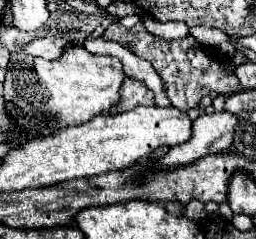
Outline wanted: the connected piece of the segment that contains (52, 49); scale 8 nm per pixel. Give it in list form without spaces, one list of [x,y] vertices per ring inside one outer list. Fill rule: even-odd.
[[[37,36],[33,38],[29,44],[23,46],[23,50],[31,56],[41,56],[41,58],[59,58],[59,54],[63,52],[63,46],[67,46],[69,42],[63,38],[53,38],[53,36]]]

